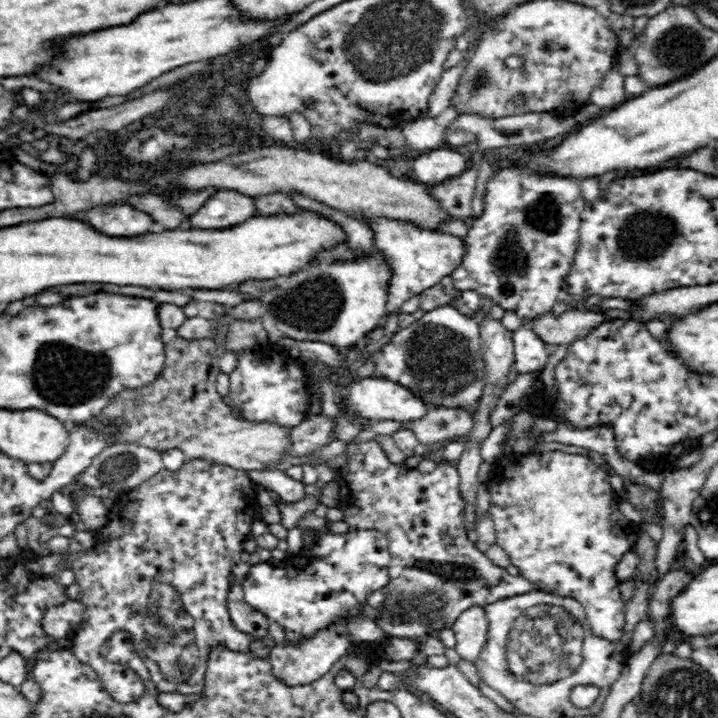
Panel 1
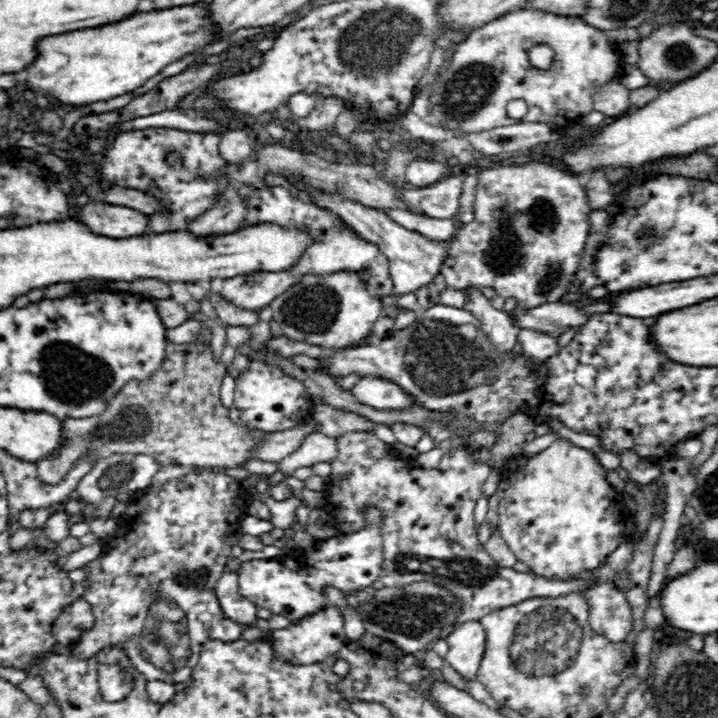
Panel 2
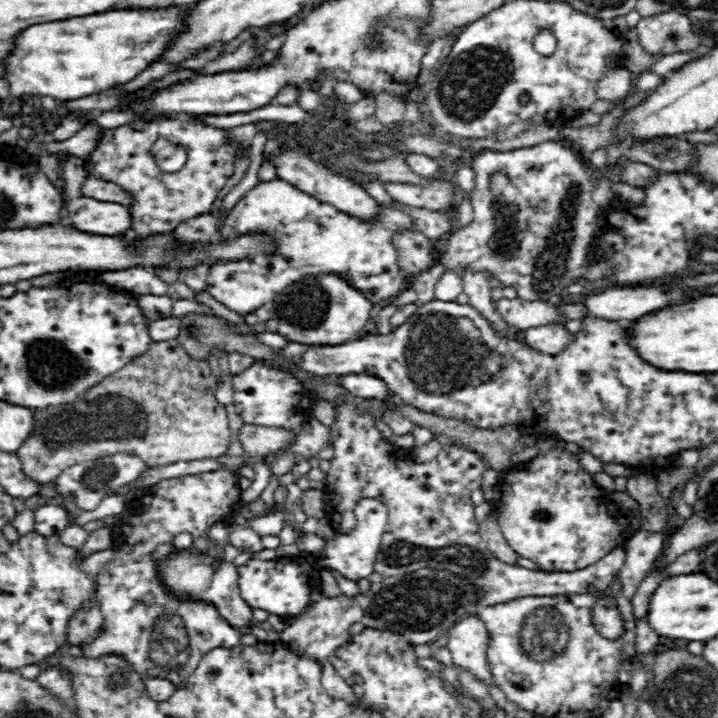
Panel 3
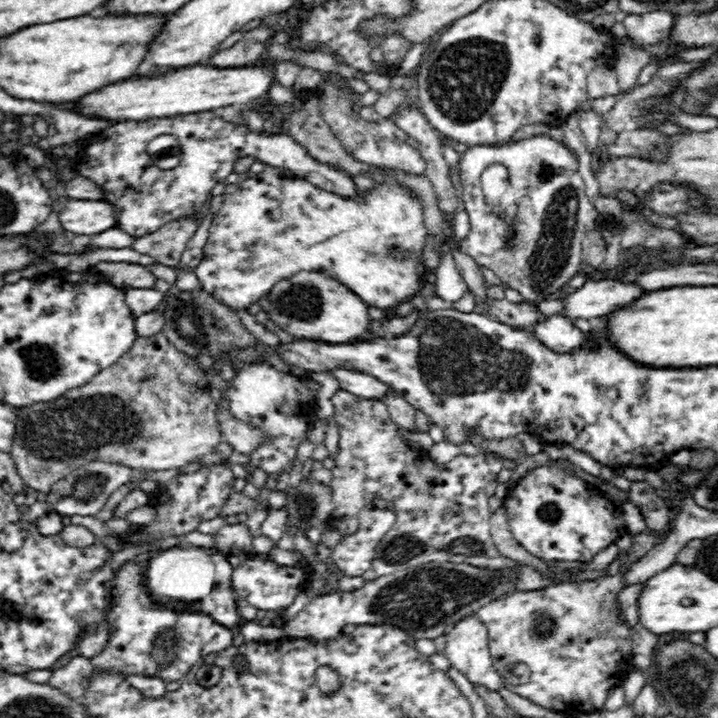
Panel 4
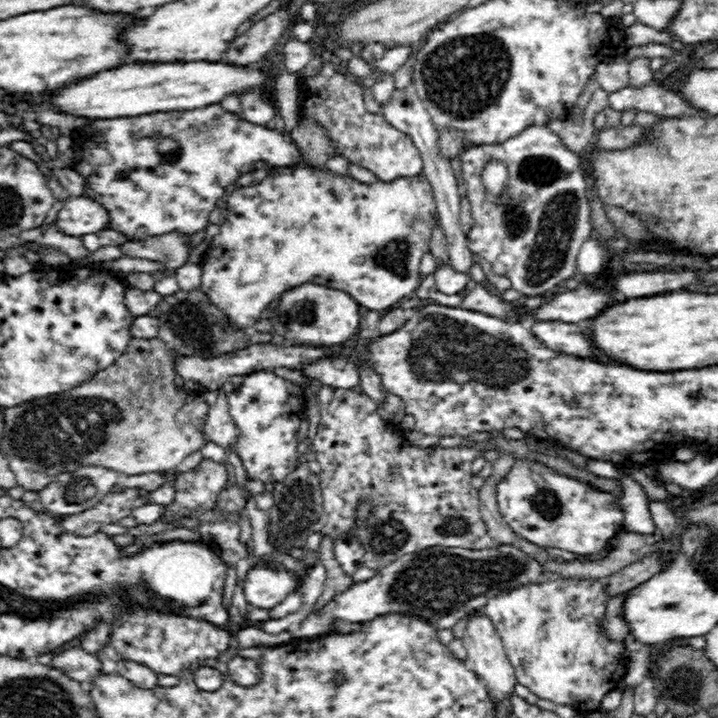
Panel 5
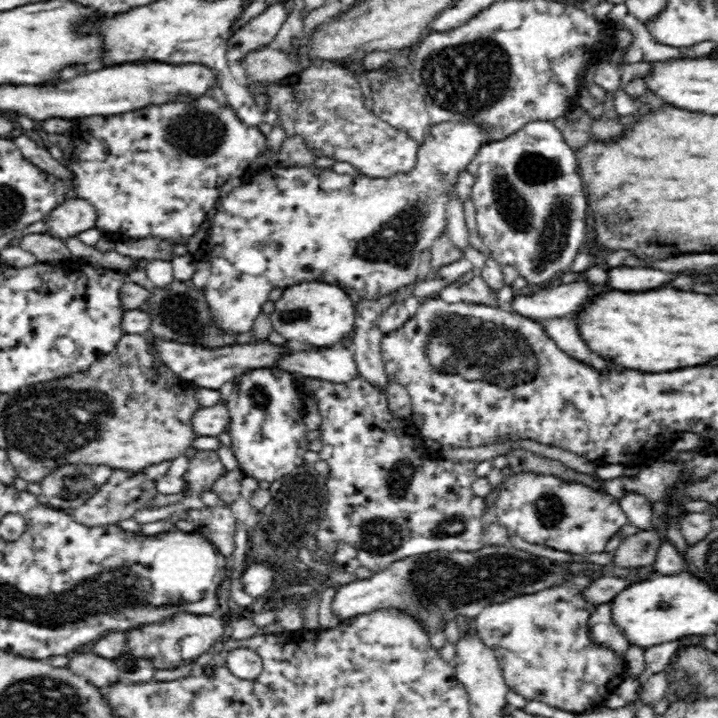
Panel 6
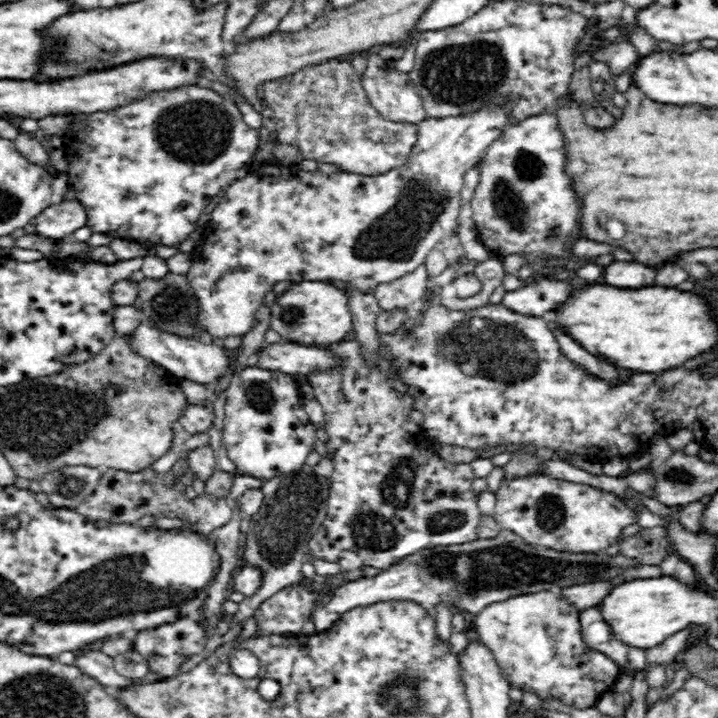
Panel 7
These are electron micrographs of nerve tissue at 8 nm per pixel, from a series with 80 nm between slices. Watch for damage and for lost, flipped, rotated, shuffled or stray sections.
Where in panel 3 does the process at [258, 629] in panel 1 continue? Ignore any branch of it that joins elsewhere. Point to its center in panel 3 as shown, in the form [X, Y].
[189, 574]

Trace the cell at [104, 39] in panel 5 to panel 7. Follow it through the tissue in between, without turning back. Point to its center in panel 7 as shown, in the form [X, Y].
[2, 42]

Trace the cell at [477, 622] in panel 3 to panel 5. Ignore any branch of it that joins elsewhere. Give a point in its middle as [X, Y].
[485, 651]

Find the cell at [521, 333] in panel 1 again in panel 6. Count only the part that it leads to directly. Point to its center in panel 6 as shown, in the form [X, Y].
[560, 331]

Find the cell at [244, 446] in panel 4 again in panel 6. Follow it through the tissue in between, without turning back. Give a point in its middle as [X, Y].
[213, 422]

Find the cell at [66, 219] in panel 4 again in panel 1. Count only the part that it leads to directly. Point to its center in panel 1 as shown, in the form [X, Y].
[121, 221]

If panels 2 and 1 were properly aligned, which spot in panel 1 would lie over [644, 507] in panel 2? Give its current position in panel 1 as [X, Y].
[643, 517]

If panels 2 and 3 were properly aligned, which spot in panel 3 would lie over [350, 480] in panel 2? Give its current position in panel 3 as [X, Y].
[350, 478]

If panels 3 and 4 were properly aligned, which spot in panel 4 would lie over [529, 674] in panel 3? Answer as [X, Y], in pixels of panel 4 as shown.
[528, 668]

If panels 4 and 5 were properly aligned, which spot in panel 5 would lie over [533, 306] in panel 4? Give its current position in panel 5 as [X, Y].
[527, 307]

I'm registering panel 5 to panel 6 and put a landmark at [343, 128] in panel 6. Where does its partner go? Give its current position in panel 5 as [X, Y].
[347, 125]

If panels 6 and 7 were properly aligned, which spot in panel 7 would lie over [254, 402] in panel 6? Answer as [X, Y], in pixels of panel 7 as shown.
[254, 402]

